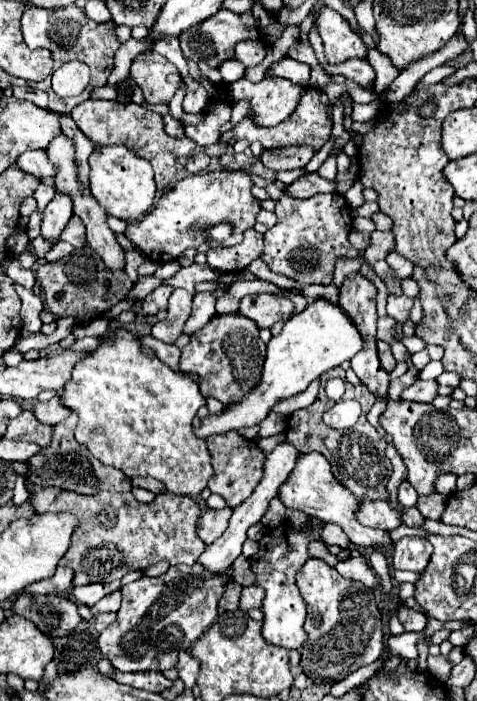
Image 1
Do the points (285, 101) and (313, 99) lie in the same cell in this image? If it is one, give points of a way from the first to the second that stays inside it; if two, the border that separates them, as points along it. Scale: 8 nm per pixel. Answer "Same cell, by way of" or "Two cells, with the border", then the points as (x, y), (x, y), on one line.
Two cells, with the border (252, 117), (254, 122), (260, 126), (277, 126), (294, 113), (307, 87)

